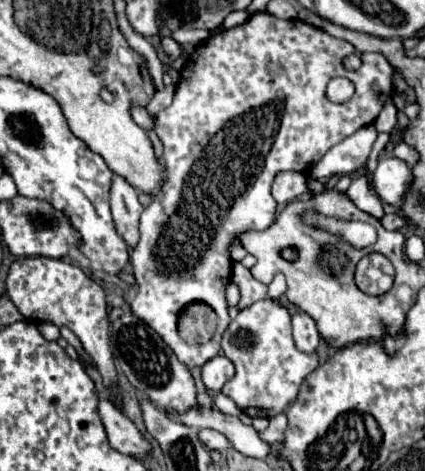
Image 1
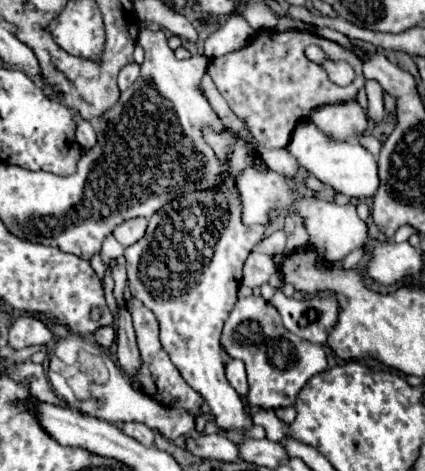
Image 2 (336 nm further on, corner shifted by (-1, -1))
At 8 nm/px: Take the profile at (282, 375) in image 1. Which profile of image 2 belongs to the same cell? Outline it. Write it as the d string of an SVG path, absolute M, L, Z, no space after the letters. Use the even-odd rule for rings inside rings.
M262 296L240 298L228 316L222 332L222 346L230 358L246 364L248 374L248 404L266 410L292 406L302 386L316 374L326 370L326 354L320 344L302 340L288 332L278 310Z

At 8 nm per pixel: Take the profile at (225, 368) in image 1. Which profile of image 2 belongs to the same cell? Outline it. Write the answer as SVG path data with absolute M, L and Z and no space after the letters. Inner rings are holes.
M230 358L226 362L226 378L230 382L230 386L242 396L248 396L248 382L246 382L246 370L244 370L244 362L242 360L234 360Z

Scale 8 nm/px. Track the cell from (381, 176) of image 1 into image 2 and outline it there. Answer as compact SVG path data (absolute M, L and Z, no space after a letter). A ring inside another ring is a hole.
M310 118L296 122L286 150L298 160L298 164L304 170L308 170L322 184L334 188L340 194L346 194L352 198L370 198L376 194L376 188L380 182L376 158L358 142L342 142L326 136L324 132L318 130L318 126Z

